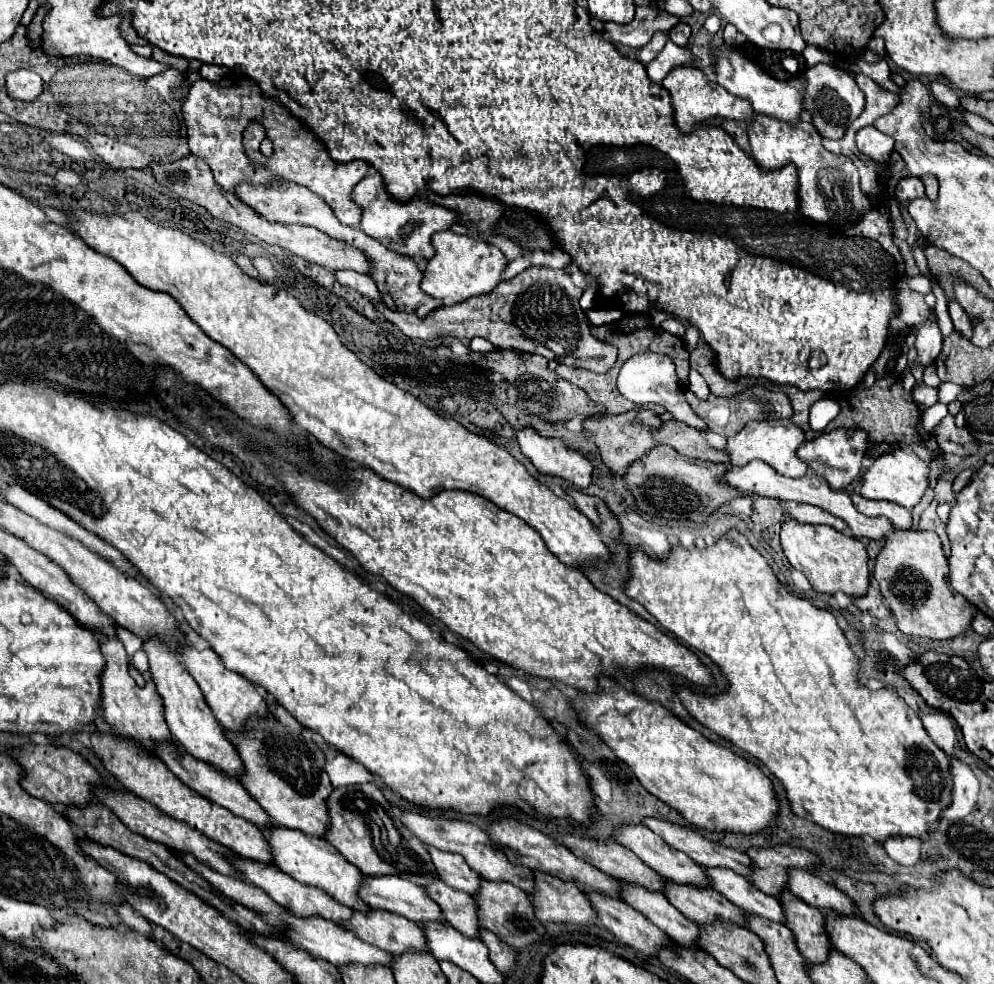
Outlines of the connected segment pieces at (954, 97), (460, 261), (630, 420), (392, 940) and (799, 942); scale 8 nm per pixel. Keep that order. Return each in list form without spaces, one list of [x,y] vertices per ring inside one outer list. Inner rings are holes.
[[[934,79],[934,81],[930,83],[930,91],[932,91],[932,95],[934,95],[938,101],[942,101],[944,105],[948,105],[948,107],[952,107],[952,109],[958,109],[958,107],[960,107],[958,93],[956,93],[950,85],[942,83],[940,79]]]
[[[442,231],[434,235],[434,247],[436,255],[428,261],[422,289],[424,293],[432,295],[434,299],[446,301],[446,303],[462,303],[470,297],[488,295],[496,289],[496,285],[502,281],[502,273],[508,265],[504,253],[492,245],[490,241],[484,241],[474,235],[456,235],[452,231]]]
[[[640,409],[640,411],[626,411],[620,415],[592,415],[584,423],[584,433],[586,433],[586,437],[590,437],[598,445],[604,463],[612,471],[618,473],[622,469],[626,471],[628,465],[632,465],[640,457],[648,455],[658,445],[656,439],[652,437],[650,429],[660,429],[660,425],[662,425],[662,421],[654,411]]]
[[[354,909],[352,919],[342,925],[346,927],[346,931],[352,931],[360,939],[364,939],[364,943],[376,945],[388,953],[400,955],[408,949],[428,951],[420,925],[390,911],[368,909],[366,913],[362,913]]]
[[[782,891],[778,897],[782,909],[784,909],[784,923],[792,931],[796,947],[808,959],[810,963],[814,961],[824,961],[824,955],[832,949],[832,943],[828,941],[828,935],[822,929],[824,917],[822,913],[794,897],[790,891]]]

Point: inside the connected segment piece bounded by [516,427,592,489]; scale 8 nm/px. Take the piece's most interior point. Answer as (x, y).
(551, 456)

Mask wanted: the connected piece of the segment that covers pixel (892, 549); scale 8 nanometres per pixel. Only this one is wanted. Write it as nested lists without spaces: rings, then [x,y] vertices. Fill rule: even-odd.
[[[900,531],[888,535],[874,567],[874,577],[880,583],[882,597],[886,599],[898,629],[904,635],[926,637],[934,641],[964,635],[976,615],[962,595],[958,595],[948,579],[948,559],[942,551],[940,537],[934,531]]]

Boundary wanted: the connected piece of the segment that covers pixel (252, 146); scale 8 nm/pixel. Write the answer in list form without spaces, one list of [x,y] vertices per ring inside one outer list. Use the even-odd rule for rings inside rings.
[[[250,123],[248,127],[246,127],[246,131],[244,131],[244,139],[242,139],[242,143],[244,143],[244,153],[248,155],[248,159],[250,159],[250,163],[266,163],[268,159],[260,153],[260,143],[262,143],[262,139],[266,137],[266,131],[264,131],[264,127],[260,125],[260,123]]]

